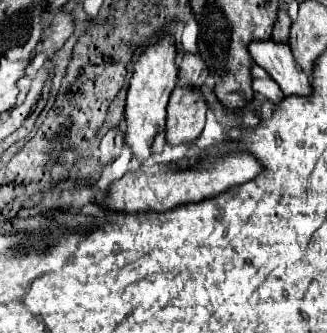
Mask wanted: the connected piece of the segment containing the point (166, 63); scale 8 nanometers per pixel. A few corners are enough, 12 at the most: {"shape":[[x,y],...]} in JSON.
{"shape":[[171,37],[135,63],[125,101],[125,143],[151,157],[177,85]]}

